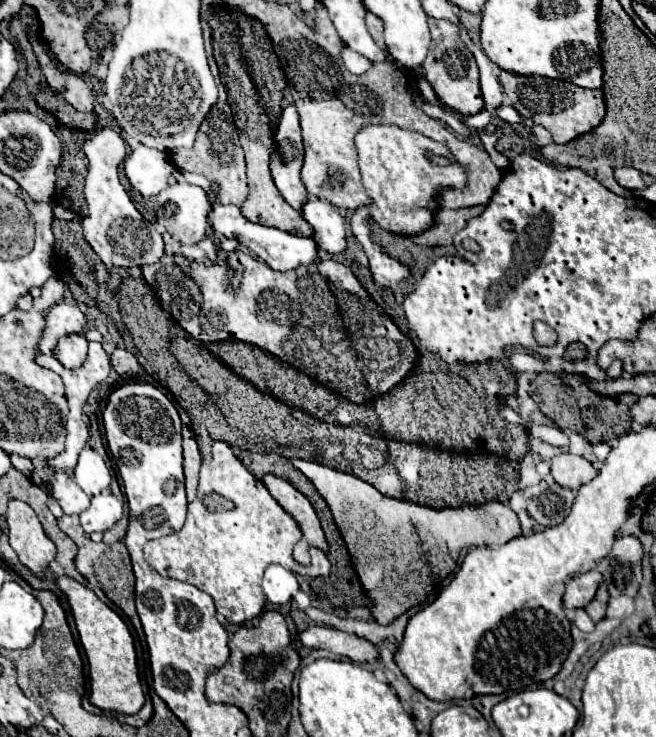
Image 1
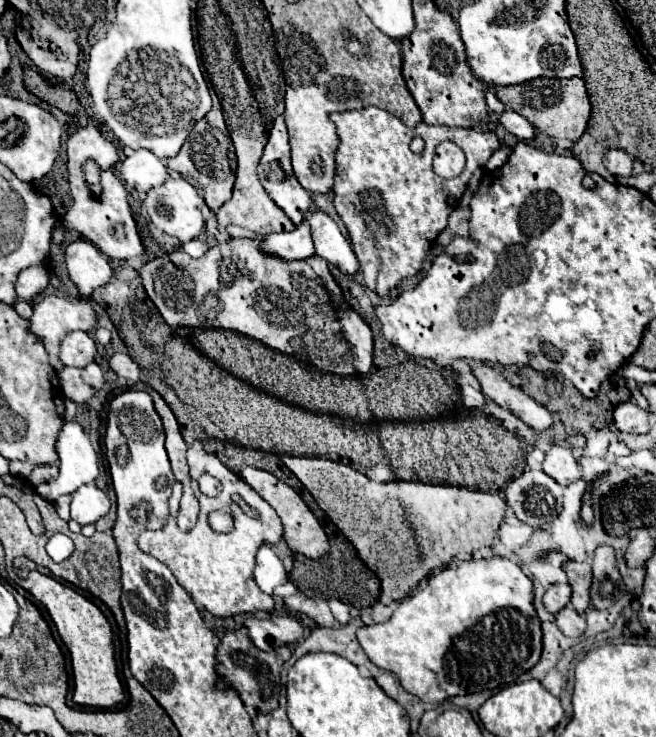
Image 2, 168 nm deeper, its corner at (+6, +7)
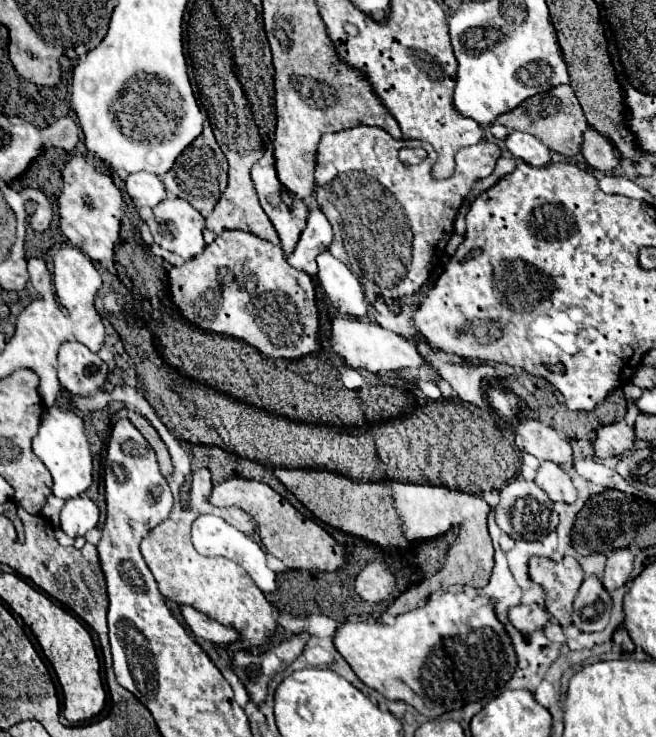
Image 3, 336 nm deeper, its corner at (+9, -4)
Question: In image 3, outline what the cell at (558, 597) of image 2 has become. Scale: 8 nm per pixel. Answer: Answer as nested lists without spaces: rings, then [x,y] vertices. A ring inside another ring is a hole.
[[[517,605],[509,609],[507,617],[517,631],[523,631],[527,635],[541,629],[547,623],[549,613],[539,605]]]

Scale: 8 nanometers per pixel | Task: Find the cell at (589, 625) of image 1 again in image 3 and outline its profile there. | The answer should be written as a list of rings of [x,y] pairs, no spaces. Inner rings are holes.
[[[549,619],[547,625],[543,627],[543,631],[545,631],[547,639],[551,639],[551,641],[557,641],[557,643],[563,643],[563,641],[565,641],[563,629],[561,629],[561,625],[559,625],[555,619]]]

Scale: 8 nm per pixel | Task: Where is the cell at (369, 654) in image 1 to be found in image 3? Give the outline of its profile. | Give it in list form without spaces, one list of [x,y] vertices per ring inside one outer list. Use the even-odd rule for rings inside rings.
[[[179,605],[179,609],[181,609],[183,621],[185,621],[187,627],[195,633],[195,637],[213,641],[213,643],[217,643],[217,645],[227,645],[227,643],[231,643],[231,641],[237,639],[237,631],[235,631],[235,629],[219,625],[217,621],[209,619],[207,615],[199,613],[197,609],[193,609],[193,607],[189,607],[189,605]]]

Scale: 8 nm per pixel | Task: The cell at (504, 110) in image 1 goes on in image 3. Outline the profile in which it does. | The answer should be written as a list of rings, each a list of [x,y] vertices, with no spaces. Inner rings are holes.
[[[511,131],[509,137],[505,139],[505,147],[519,157],[521,161],[533,165],[533,167],[543,167],[551,161],[551,151],[533,135],[521,133],[521,131]]]

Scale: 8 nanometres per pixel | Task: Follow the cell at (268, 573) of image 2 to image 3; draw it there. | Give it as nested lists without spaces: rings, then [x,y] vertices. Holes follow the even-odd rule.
[[[219,517],[207,519],[203,525],[205,547],[197,547],[201,555],[221,555],[239,563],[263,593],[275,591],[275,573],[265,563],[265,551],[245,533],[231,527]],[[207,521],[211,525],[207,527]]]

